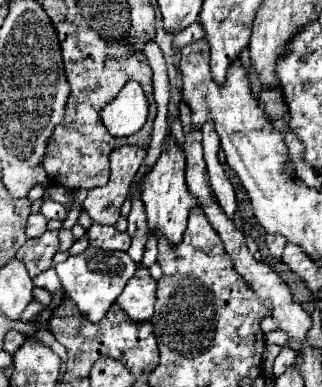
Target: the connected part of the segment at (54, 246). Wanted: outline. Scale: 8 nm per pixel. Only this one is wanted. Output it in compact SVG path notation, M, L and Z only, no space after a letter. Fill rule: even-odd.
M48 230L38 238L30 238L24 242L24 246L16 252L16 258L20 258L26 264L26 270L32 278L42 274L52 266L52 258L58 252L60 240L58 230Z

